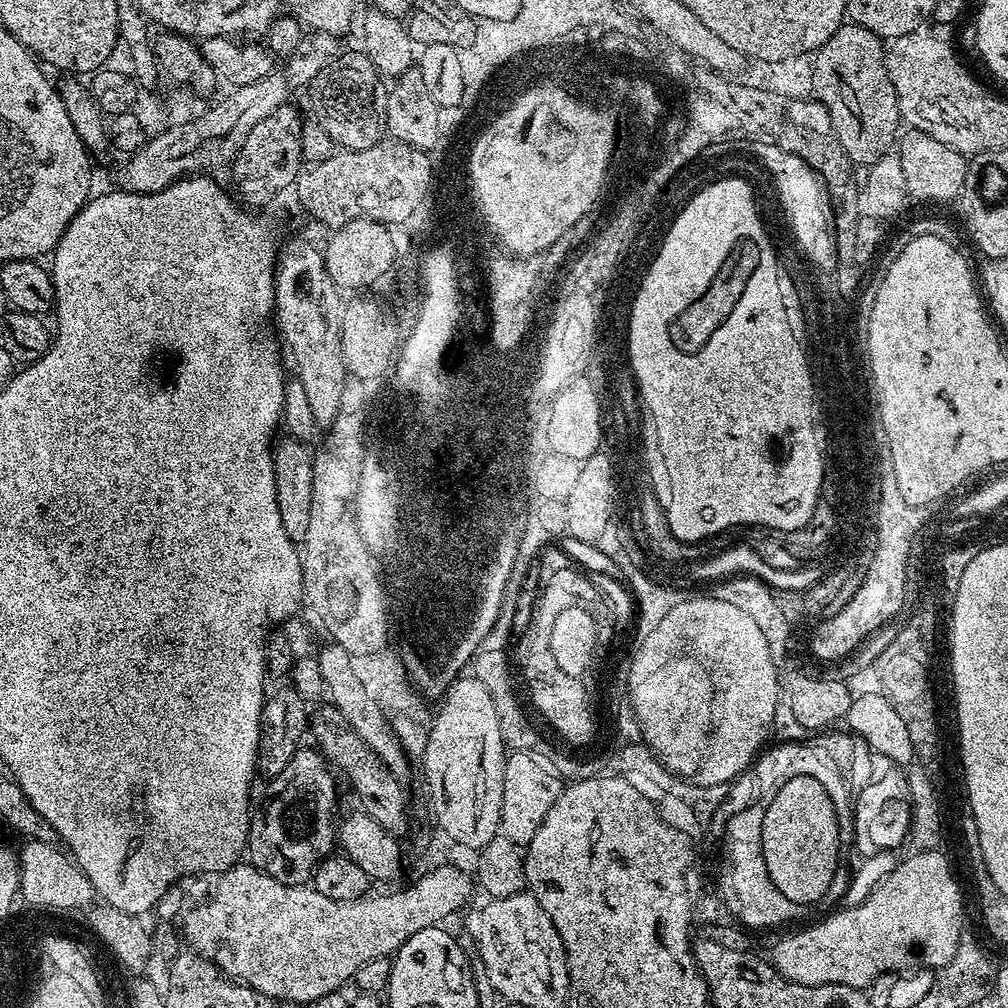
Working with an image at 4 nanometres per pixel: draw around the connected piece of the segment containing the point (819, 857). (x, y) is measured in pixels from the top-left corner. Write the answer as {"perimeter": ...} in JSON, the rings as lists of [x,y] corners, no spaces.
{"perimeter":[[[809,776],[786,780],[766,806],[760,829],[767,883],[789,905],[818,903],[831,890],[836,863],[842,858],[842,824],[834,814],[830,794],[822,790],[822,782]]]}

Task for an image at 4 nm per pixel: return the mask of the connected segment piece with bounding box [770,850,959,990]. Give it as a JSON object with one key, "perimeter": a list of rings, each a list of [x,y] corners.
{"perimeter":[[[916,850],[913,856],[908,856],[897,863],[895,870],[873,890],[866,898],[866,902],[862,902],[853,908],[841,907],[841,912],[836,916],[828,916],[825,920],[820,920],[817,924],[812,924],[809,928],[804,928],[801,932],[792,932],[789,936],[784,936],[772,948],[772,956],[770,955],[770,963],[781,972],[790,982],[795,984],[805,984],[806,986],[822,986],[823,984],[841,984],[842,986],[850,986],[861,990],[867,989],[879,976],[883,976],[885,972],[903,972],[912,970],[917,965],[923,966],[928,970],[942,970],[947,964],[957,959],[956,932],[959,928],[959,900],[956,900],[956,890],[952,887],[952,881],[948,880],[947,869],[949,867],[948,857],[940,850]]]}

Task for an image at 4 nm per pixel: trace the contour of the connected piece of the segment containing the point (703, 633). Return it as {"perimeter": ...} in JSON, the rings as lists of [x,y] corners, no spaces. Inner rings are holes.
{"perimeter":[[[697,594],[693,601],[684,601],[684,606],[676,608],[660,628],[652,636],[648,637],[647,643],[636,656],[635,667],[632,668],[632,693],[633,700],[636,701],[636,712],[639,713],[640,724],[643,724],[644,734],[648,736],[649,751],[653,753],[655,759],[680,780],[692,786],[718,786],[722,782],[731,782],[736,777],[747,773],[750,765],[760,755],[765,747],[764,739],[768,736],[768,731],[772,728],[772,723],[776,720],[776,706],[778,696],[782,694],[782,680],[775,668],[775,659],[769,659],[768,648],[765,647],[764,636],[756,629],[756,624],[745,616],[744,612],[737,611],[737,608],[729,607],[728,604],[716,603],[708,594]]]}

